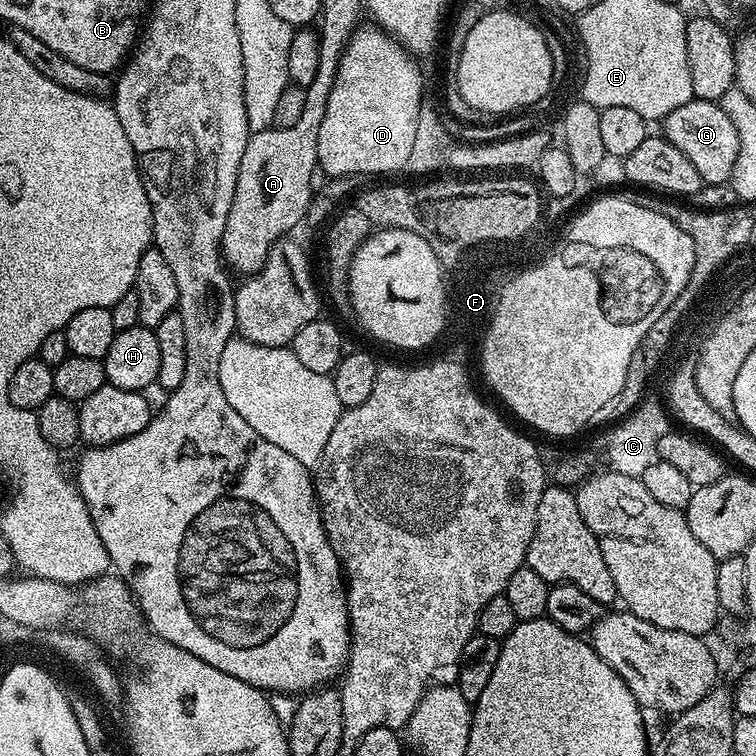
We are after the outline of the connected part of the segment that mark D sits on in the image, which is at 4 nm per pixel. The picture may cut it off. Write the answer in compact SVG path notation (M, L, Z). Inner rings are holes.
M365 26L357 27L351 38L348 40L348 45L344 48L342 58L338 62L338 74L334 78L334 86L330 90L330 102L326 102L326 115L322 118L322 126L318 126L318 158L316 163L321 173L325 177L331 178L334 176L362 176L371 178L379 172L396 172L404 163L406 165L413 159L412 151L414 150L415 130L418 129L422 107L420 107L420 99L424 96L424 80L420 77L420 68L417 61L414 59L411 52L404 47L403 44L389 36L383 28L379 26L371 26L372 28L364 28Z

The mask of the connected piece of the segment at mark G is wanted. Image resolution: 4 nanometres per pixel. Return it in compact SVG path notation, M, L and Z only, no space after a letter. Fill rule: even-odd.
M693 98L686 102L686 106L678 106L678 110L664 117L662 127L664 139L678 146L678 150L682 150L682 154L694 162L694 170L698 170L705 185L727 185L731 181L740 153L740 139L730 114L726 114L726 110L717 101Z

